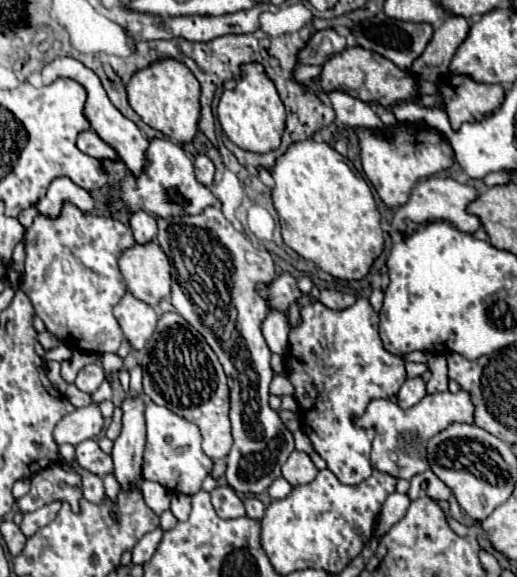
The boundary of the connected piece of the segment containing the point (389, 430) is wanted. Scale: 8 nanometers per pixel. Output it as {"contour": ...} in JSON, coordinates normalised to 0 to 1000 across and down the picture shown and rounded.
{"contour":[[[890,676],[882,683],[855,679],[855,683],[832,683],[816,690],[805,704],[778,711],[770,700],[754,693],[720,693],[704,714],[704,721],[689,724],[689,735],[700,742],[727,742],[727,759],[720,766],[720,808],[735,818],[785,828],[793,832],[809,818],[828,815],[824,801],[824,766],[855,749],[855,742],[878,735],[878,731],[917,731],[917,700],[909,690],[909,679]]]}

